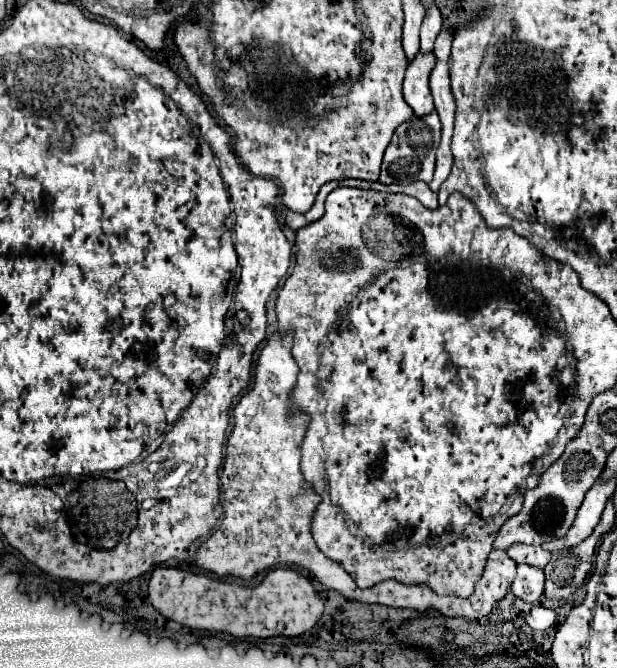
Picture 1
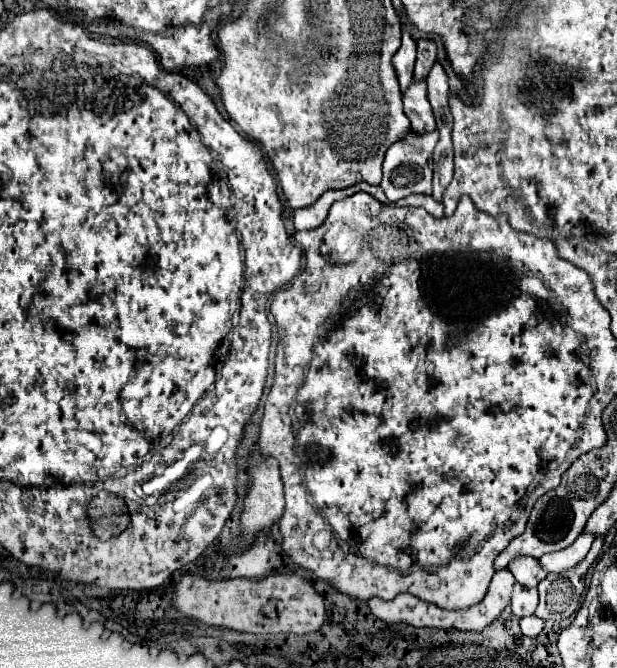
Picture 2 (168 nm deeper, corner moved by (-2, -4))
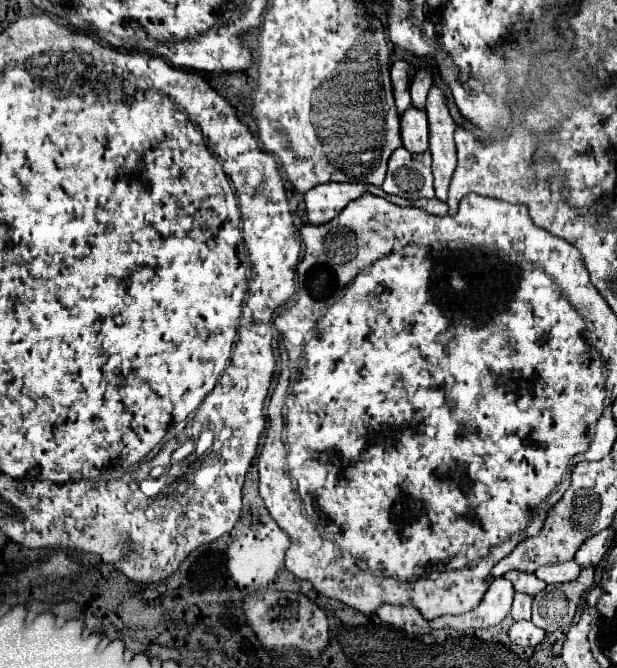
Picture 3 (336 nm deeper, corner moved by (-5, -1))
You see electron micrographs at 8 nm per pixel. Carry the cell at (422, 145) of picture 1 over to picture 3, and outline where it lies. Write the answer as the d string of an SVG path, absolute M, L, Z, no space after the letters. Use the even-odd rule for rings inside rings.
M397 148L389 158L387 178L381 186L387 194L403 198L433 198L433 176L431 176L431 152L411 154L405 148Z

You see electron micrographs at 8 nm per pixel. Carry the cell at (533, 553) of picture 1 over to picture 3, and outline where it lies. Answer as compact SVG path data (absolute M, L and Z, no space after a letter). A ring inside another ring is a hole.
M517 570L505 572L505 578L513 584L513 588L517 592L523 592L523 594L529 594L529 596L535 596L537 592L541 592L547 586L535 574L525 574L525 572L517 572Z

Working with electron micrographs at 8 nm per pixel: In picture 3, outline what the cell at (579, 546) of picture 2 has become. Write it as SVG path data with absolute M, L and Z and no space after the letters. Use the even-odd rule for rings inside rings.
M569 560L565 564L549 564L549 566L541 566L535 576L547 584L563 584L563 582L571 582L579 576L579 566L575 560Z

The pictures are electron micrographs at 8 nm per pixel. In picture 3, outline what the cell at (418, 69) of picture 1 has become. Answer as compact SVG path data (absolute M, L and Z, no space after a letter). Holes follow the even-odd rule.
M409 108L401 116L401 140L403 148L407 148L413 154L421 154L429 146L429 126L427 126L427 116L425 110Z

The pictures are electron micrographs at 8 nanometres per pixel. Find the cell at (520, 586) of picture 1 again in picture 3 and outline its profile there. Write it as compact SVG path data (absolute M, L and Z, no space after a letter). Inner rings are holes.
M517 592L513 598L513 606L511 606L513 620L531 620L531 602L533 602L531 596Z

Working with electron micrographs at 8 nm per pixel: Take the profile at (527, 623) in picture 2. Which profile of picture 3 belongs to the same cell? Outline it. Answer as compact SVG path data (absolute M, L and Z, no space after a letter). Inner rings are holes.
M515 622L509 628L509 640L517 646L537 646L545 638L545 632L533 622Z

